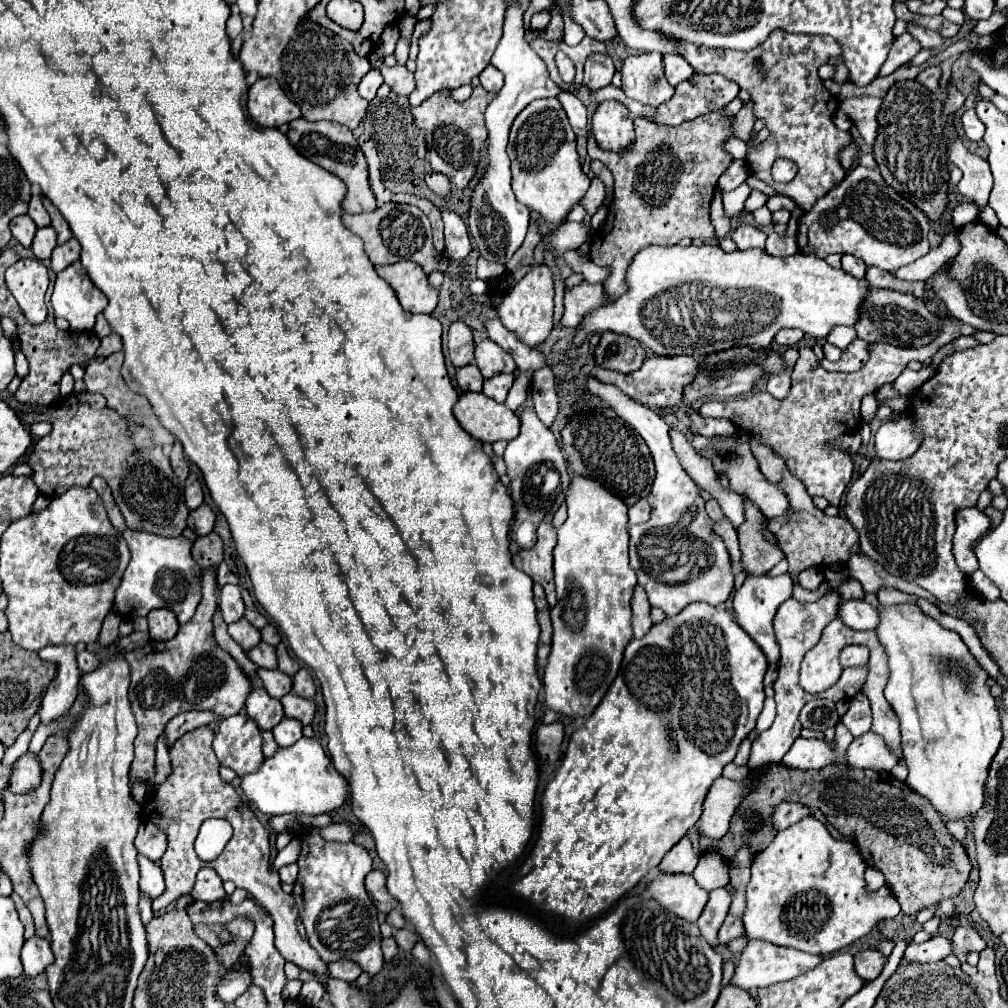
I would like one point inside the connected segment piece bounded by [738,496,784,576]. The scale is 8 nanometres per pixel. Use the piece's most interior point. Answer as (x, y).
(759, 555)

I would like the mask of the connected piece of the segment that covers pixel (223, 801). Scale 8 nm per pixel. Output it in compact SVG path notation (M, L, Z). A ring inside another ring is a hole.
M208 726L196 728L178 738L168 750L172 762L170 764L172 774L168 774L168 778L152 792L150 800L144 804L144 820L152 822L168 836L168 848L162 856L166 890L152 902L152 910L154 914L158 914L158 910L166 910L178 896L190 894L198 870L204 866L214 868L222 880L232 880L238 888L248 890L248 894L264 910L268 910L268 914L274 918L276 948L288 962L318 972L318 976L329 976L326 964L316 956L316 952L308 944L304 924L296 912L296 906L292 904L292 898L282 892L280 878L270 866L270 832L264 824L260 824L250 806L242 802L238 792L230 784L224 784L220 780L218 776L220 762L214 754L212 742L214 742L214 732ZM206 818L224 818L234 828L234 836L226 844L224 852L212 862L202 862L194 854L194 840L198 836L200 824Z

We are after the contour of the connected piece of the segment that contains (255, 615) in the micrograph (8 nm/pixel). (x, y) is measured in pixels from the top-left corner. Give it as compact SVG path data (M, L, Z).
M244 590L242 596L244 596L244 604L246 604L246 614L244 614L246 620L248 620L252 626L256 626L256 628L264 628L264 626L268 624L268 620L266 620L266 616L254 606L254 600L250 598L248 590Z

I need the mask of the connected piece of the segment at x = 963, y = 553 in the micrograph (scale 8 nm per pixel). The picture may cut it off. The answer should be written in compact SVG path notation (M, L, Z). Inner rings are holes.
M962 508L956 512L956 534L954 534L954 558L956 564L972 574L978 568L978 560L974 556L972 544L980 538L990 526L990 518L978 508Z

